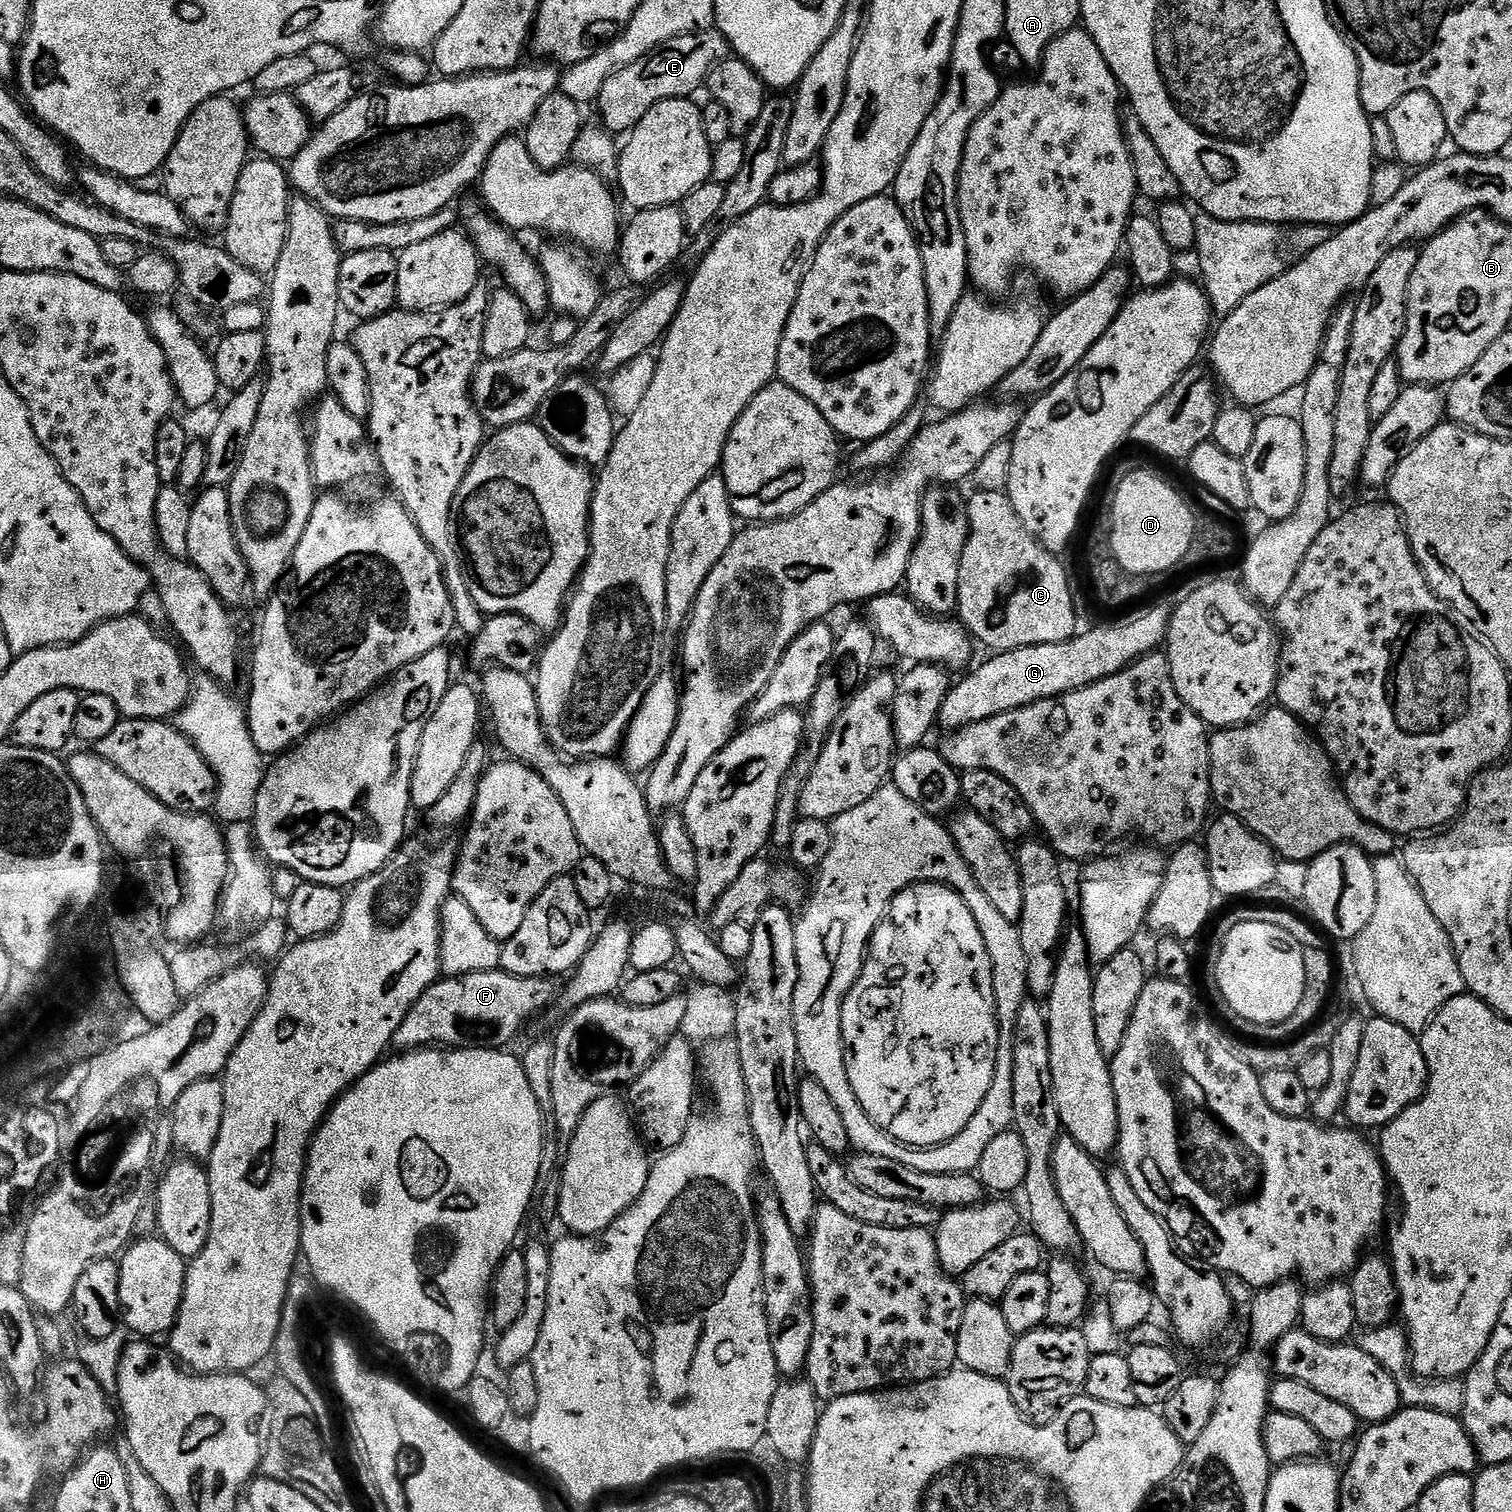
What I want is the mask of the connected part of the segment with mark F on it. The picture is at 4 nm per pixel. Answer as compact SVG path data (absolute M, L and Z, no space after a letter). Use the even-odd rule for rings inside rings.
M503 970L441 978L414 1002L410 1014L402 1018L392 1044L400 1050L433 1046L503 1049L523 1030L527 1020L554 1004L558 988L552 984L555 983L548 978L522 978Z

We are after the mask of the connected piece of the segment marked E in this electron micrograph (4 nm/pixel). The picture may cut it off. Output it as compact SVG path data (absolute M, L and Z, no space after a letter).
M719 30L687 32L678 38L670 38L666 42L662 42L650 54L638 58L638 62L634 62L625 68L619 68L610 78L606 78L606 86L602 86L598 101L598 109L600 108L599 123L612 134L618 134L618 132L631 133L632 129L638 126L638 122L642 122L642 118L646 118L648 111L658 102L695 97L697 95L695 92L699 88L705 87L712 69L721 60L729 59L729 56L728 41L725 40Z

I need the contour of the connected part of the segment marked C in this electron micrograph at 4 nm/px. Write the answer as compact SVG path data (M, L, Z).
M981 490L973 491L973 496L967 497L968 502L968 521L970 522L970 530L966 538L966 546L962 550L962 562L958 566L958 598L956 599L956 607L958 609L958 619L969 633L977 641L980 640L986 647L992 648L993 653L1009 652L1010 650L1018 650L1022 646L1038 646L1039 644L1053 644L1054 642L1066 642L1077 635L1076 628L1076 604L1072 601L1072 588L1068 585L1068 572L1055 560L1053 553L1044 545L1038 543L1035 536L1024 529L1024 524L1018 518L1018 514L1014 510L1014 506L1010 502L1010 498L1003 491L1001 492L984 492Z

